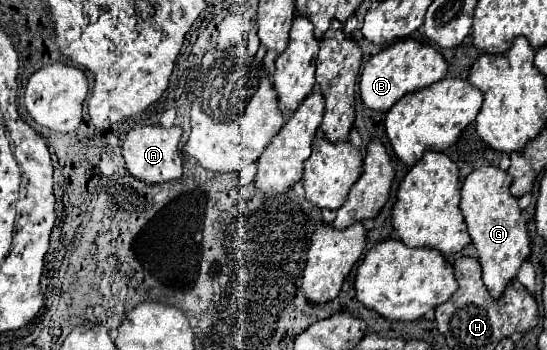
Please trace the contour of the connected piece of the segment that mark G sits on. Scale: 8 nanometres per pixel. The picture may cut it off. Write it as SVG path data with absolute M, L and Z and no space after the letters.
M479 167L463 181L461 189L461 211L473 245L479 251L483 281L495 299L503 295L507 285L517 277L523 261L527 261L531 255L531 237L527 233L527 223L523 221L517 199L511 195L509 187L511 177L499 167Z

